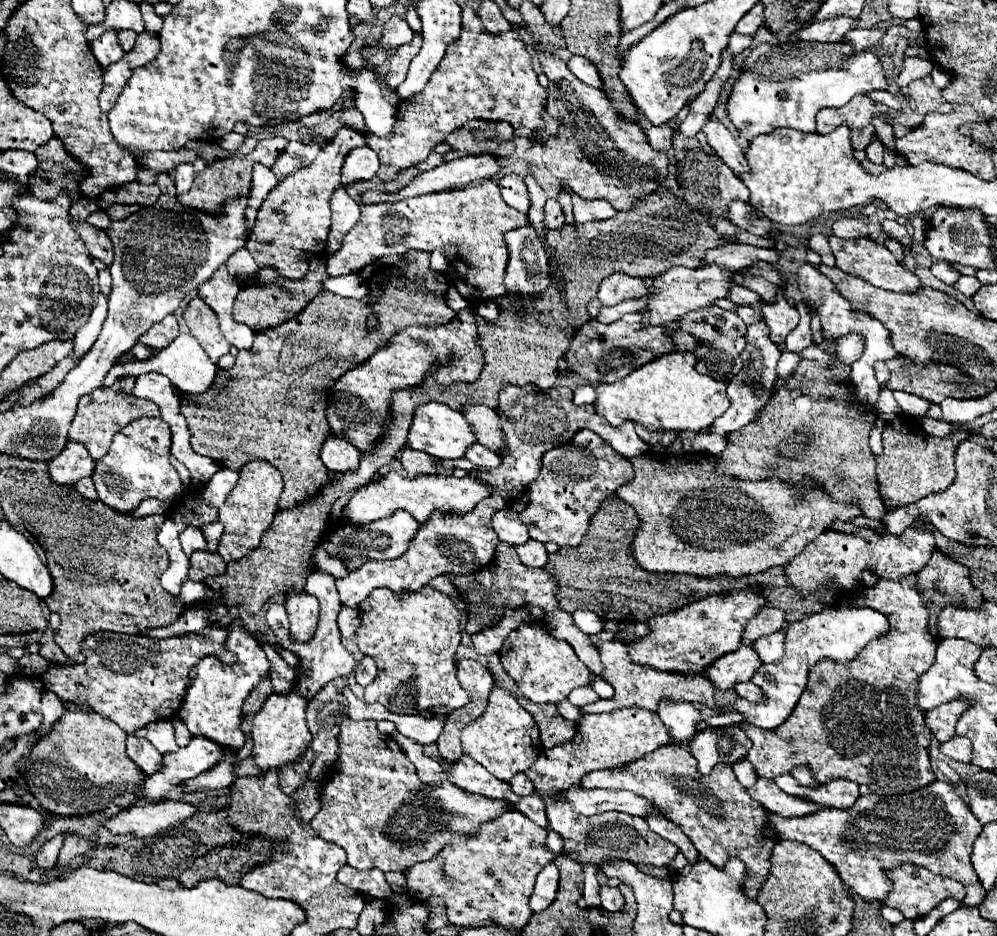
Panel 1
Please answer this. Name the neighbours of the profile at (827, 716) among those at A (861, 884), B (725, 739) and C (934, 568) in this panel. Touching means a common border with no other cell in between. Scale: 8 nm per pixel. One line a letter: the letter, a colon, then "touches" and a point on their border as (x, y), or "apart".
A: touches (903, 793)
B: touches (748, 737)
C: touches (925, 609)

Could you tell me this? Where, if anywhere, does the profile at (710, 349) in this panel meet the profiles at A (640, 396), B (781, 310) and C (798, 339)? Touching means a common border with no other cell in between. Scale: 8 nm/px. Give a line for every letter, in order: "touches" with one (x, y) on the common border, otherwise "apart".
A: touches (705, 373)
B: apart
C: apart

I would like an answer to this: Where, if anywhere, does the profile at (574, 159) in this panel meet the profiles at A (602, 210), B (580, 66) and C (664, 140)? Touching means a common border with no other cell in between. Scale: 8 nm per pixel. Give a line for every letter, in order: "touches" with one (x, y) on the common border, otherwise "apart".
A: touches (589, 199)
B: touches (580, 79)
C: touches (650, 144)

